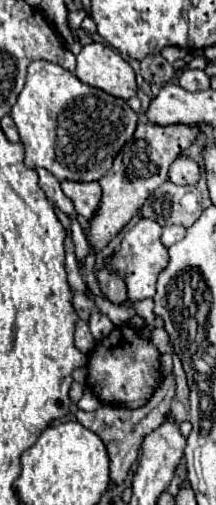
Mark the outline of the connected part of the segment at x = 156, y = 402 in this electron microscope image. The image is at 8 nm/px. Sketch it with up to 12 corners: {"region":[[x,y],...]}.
{"region":[[175,374],[143,408],[77,412],[107,446],[111,480],[123,482],[145,434],[167,420]]}

